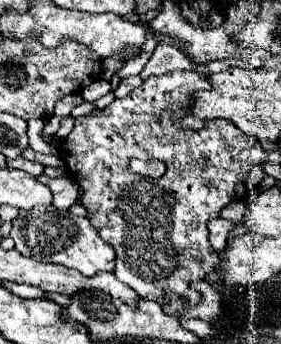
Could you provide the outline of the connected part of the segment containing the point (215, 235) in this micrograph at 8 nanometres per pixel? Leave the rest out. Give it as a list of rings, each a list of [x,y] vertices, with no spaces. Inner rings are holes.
[[[213,219],[213,221],[209,221],[207,229],[209,229],[209,243],[211,243],[213,251],[221,253],[221,251],[225,249],[225,245],[227,245],[227,235],[229,235],[229,231],[231,231],[233,227],[235,227],[235,223],[225,221],[225,219]]]

